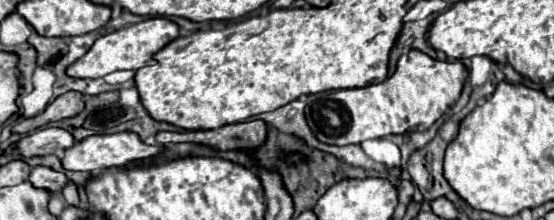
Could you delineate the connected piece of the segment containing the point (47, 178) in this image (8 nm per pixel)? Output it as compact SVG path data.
M36 166L28 180L34 188L42 188L42 190L48 190L52 194L60 194L62 188L68 184L68 178L64 172L50 170L46 166Z

